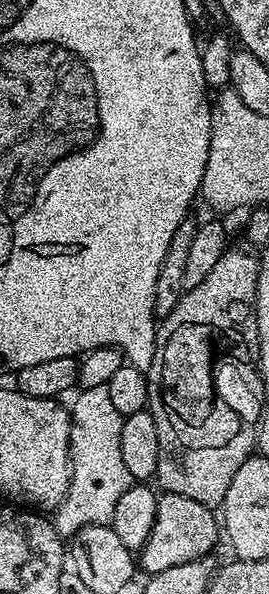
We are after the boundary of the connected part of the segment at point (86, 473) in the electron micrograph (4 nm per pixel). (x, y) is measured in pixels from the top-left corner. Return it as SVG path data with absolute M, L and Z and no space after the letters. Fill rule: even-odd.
M106 385L101 387L89 387L82 390L78 394L80 397L75 402L70 402L69 412L71 415L71 430L69 431L69 451L71 452L71 478L69 479L69 487L65 499L60 503L58 509L53 513L53 524L59 531L59 536L64 539L70 539L75 536L75 532L86 525L106 525L113 519L113 513L117 511L117 501L121 499L121 495L125 495L127 488L133 484L133 479L129 475L129 471L125 467L125 462L121 459L121 427L123 426L123 417L117 411L117 407L113 407L110 399L109 391Z

